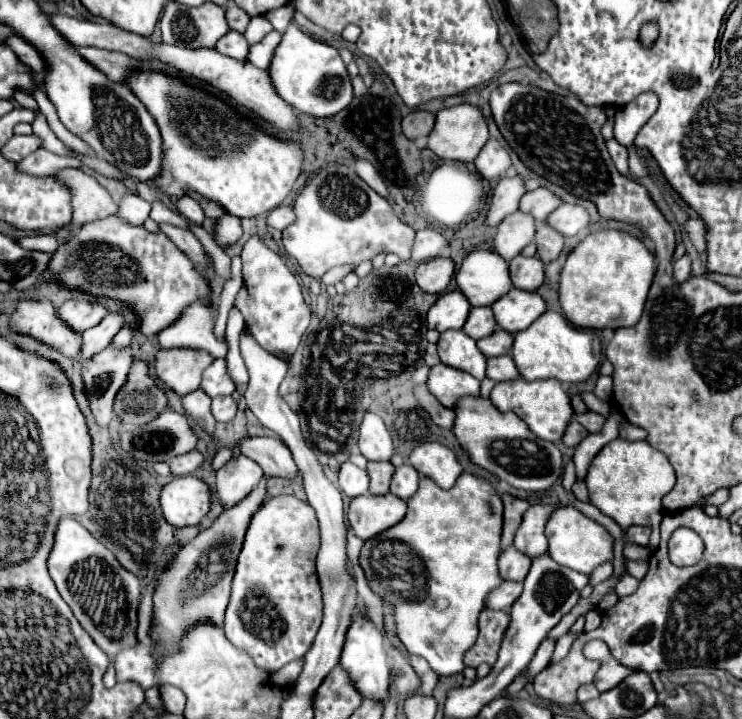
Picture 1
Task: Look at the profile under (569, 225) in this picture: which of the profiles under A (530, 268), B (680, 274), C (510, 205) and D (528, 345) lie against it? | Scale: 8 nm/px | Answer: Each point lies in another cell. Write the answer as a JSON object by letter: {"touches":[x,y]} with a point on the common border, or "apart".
{"A":"apart","B":"apart","C":"apart","D":"apart"}

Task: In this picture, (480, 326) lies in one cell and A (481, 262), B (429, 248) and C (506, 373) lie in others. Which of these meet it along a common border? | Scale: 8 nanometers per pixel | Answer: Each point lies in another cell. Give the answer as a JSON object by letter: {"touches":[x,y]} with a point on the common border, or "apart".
{"A":{"touches":[481,305]},"B":"apart","C":"apart"}

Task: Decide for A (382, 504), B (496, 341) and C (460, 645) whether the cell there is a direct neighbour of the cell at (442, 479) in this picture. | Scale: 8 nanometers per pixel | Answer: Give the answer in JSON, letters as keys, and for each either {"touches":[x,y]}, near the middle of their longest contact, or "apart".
{"A":"apart","B":"apart","C":{"touches":[438,485]}}

